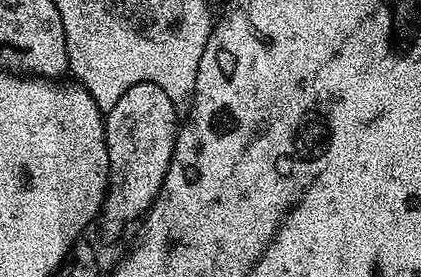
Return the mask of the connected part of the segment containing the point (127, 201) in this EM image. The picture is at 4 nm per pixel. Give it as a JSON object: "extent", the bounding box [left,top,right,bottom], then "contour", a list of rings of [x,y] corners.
{"extent":[100,83,179,235],"contour":[[[140,83],[131,85],[115,109],[105,115],[105,140],[109,158],[109,190],[105,204],[101,207],[100,222],[105,222],[105,231],[117,235],[121,227],[148,215],[153,203],[161,194],[161,186],[173,160],[173,150],[177,144],[179,119],[178,104],[159,85]]]}

